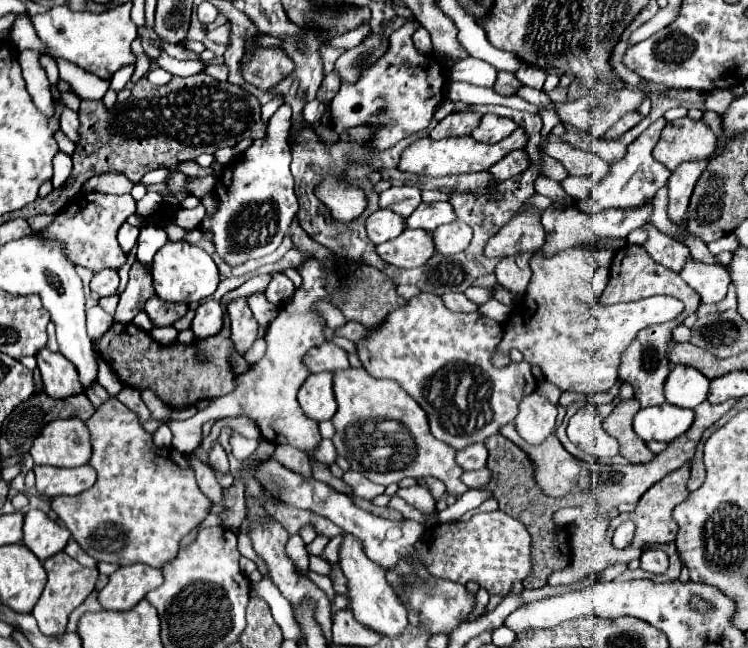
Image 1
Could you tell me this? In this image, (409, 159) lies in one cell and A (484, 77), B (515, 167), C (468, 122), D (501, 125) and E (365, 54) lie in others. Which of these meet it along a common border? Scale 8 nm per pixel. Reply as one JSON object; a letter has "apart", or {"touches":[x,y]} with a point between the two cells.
{"A":"apart","B":{"touches":[505,156]},"C":{"touches":[448,136]},"D":{"touches":[495,142]},"E":"apart"}

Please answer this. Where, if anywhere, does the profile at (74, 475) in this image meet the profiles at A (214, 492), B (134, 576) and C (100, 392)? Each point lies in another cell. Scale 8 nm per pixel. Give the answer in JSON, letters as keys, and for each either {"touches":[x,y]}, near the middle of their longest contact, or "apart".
{"A":"apart","B":"apart","C":"apart"}

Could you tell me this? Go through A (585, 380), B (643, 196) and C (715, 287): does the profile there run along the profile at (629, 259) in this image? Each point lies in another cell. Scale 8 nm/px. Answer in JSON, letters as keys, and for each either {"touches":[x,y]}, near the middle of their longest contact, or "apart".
{"A":{"touches":[646,297]},"B":"apart","C":{"touches":[690,286]}}

